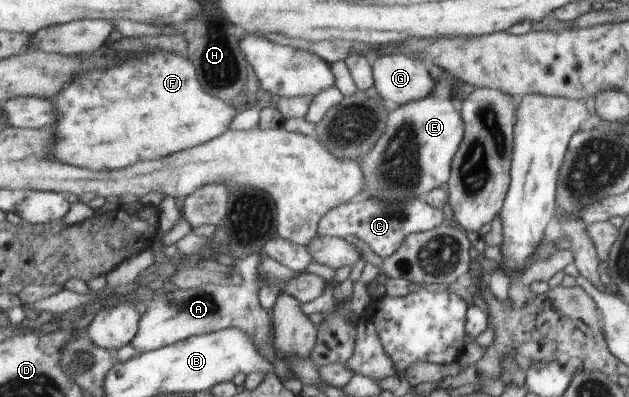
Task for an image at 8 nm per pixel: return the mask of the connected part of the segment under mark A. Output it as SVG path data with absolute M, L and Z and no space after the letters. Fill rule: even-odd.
M249 254L243 260L237 260L236 266L239 271L241 285L216 285L205 283L192 289L177 289L176 287L166 294L157 292L149 301L147 310L140 318L140 331L131 342L133 348L141 354L151 352L185 340L192 336L211 334L227 328L237 328L253 338L255 348L261 356L265 356L270 363L275 360L274 334L270 311L260 305L260 298L257 292L262 288L257 278L257 260L260 254Z

